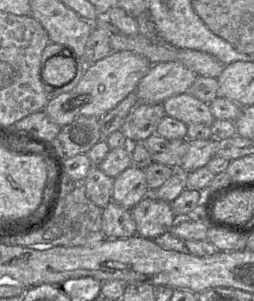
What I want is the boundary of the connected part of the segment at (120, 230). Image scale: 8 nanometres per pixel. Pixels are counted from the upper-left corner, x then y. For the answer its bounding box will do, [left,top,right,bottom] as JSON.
[102,201,137,238]

